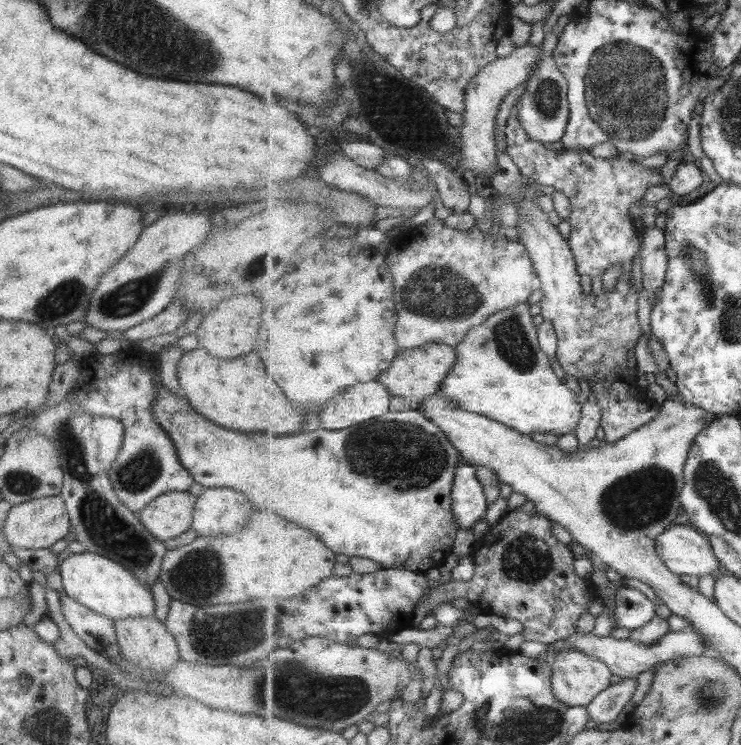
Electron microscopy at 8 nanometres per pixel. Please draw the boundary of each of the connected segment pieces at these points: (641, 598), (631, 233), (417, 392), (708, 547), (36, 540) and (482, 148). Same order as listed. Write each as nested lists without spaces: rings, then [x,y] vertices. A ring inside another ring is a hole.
[[[622,586],[616,594],[618,626],[631,631],[645,628],[658,616],[656,603],[640,589]]]
[[[513,110],[506,128],[508,153],[523,175],[537,183],[554,186],[570,198],[572,234],[569,241],[581,276],[603,277],[613,267],[621,267],[624,274],[632,277],[634,260],[641,254],[643,245],[630,208],[646,196],[650,187],[664,185],[664,174],[659,169],[630,161],[621,153],[601,158],[594,156],[590,149],[550,150],[545,143],[534,140],[520,120],[517,110]]]
[[[434,343],[415,349],[402,348],[392,367],[384,374],[381,374],[377,381],[386,384],[393,395],[416,396],[424,403],[426,399],[442,392],[444,383],[449,378],[449,374],[457,365],[457,362],[457,346]]]
[[[673,524],[658,541],[658,553],[666,562],[670,570],[682,576],[708,576],[718,577],[724,572],[724,566],[716,554],[713,542],[701,530],[690,524]]]
[[[61,495],[38,497],[37,499],[12,505],[3,526],[3,534],[9,544],[18,548],[50,548],[65,538],[71,528],[66,502]]]
[[[528,43],[522,47],[518,47],[511,55],[500,57],[498,61],[490,63],[490,65],[482,69],[480,75],[470,81],[468,97],[466,97],[466,113],[463,114],[465,120],[463,123],[464,125],[462,126],[462,140],[464,140],[464,142],[462,152],[459,152],[459,162],[454,168],[456,171],[459,169],[479,170],[484,173],[492,170],[494,165],[498,165],[496,116],[498,116],[500,106],[502,106],[502,102],[506,100],[506,96],[508,96],[512,90],[516,90],[518,86],[522,86],[526,80],[530,79],[530,74],[535,73],[539,68],[538,62],[540,63],[547,58],[542,58],[542,54],[544,54],[543,46],[532,46],[532,44]]]

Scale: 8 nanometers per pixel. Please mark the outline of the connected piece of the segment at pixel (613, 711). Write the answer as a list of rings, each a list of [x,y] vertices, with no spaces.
[[[626,678],[601,692],[589,706],[593,720],[598,724],[618,720],[622,710],[632,702],[636,690],[638,690],[638,678]]]

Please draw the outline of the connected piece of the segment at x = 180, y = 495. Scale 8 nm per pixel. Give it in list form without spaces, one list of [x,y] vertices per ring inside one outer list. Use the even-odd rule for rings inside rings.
[[[189,491],[161,494],[138,514],[158,540],[170,540],[192,526],[196,497]]]

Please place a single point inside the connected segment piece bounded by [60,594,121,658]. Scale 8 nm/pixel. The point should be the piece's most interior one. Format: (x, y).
(97, 631)

